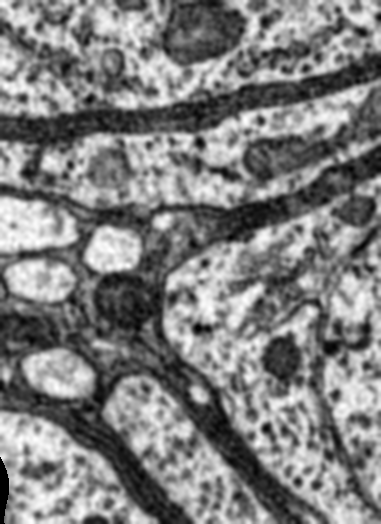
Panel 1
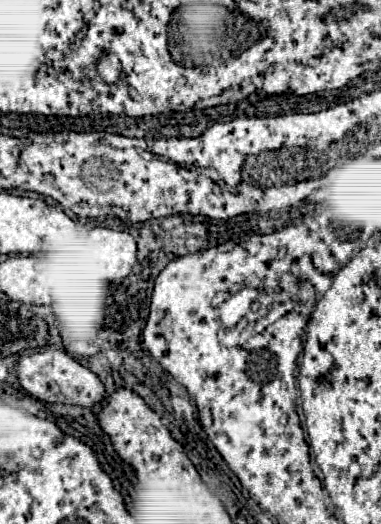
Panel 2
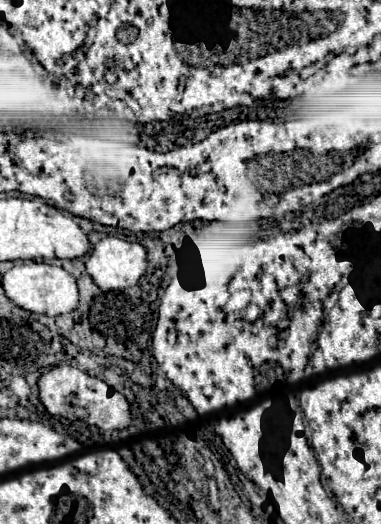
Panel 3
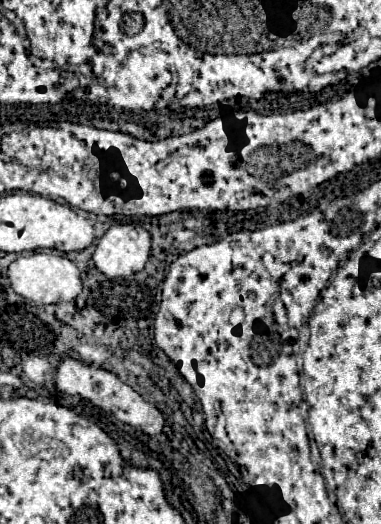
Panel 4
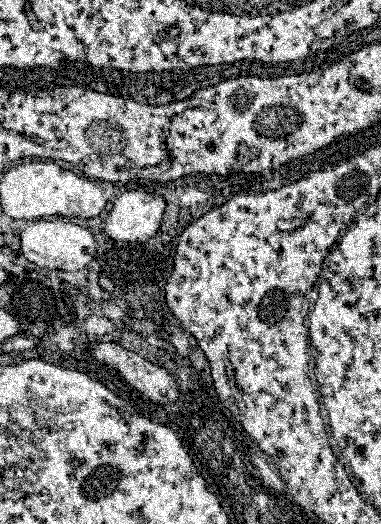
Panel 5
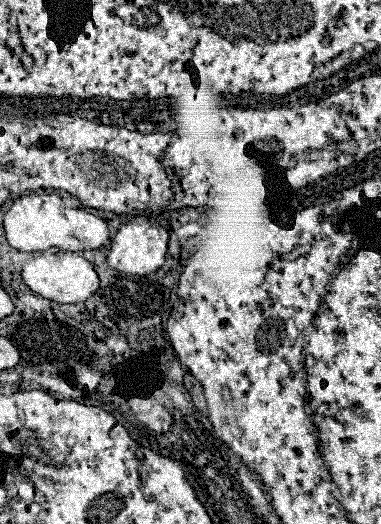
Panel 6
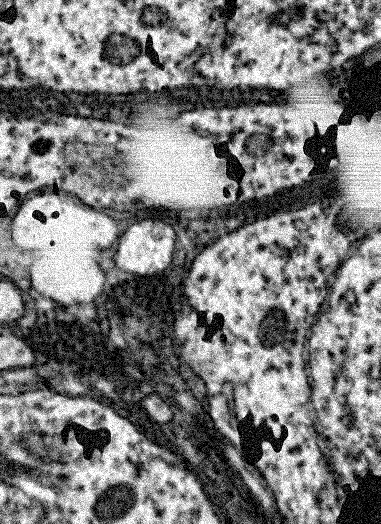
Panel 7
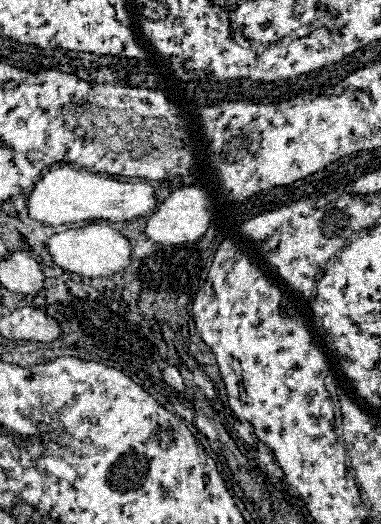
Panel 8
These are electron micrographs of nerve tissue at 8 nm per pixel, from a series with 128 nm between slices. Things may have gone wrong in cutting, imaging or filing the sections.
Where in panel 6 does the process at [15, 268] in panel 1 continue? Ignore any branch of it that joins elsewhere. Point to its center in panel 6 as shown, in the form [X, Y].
[65, 278]

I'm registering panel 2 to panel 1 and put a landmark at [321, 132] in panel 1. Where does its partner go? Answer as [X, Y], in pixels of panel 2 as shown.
[313, 149]

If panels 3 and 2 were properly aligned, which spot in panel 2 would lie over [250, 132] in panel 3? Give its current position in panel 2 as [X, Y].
[248, 126]

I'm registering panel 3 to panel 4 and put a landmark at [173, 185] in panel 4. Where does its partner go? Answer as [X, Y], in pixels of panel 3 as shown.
[176, 196]

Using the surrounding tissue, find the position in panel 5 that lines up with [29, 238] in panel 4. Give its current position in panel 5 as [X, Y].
[34, 206]

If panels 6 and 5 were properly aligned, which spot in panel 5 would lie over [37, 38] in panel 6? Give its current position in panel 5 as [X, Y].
[40, 6]

